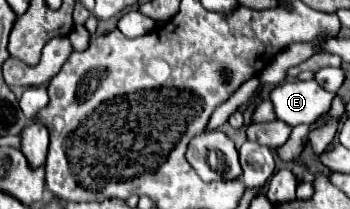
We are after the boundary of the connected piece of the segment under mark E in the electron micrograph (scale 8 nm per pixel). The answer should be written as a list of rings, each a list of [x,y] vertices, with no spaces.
[[[286,80],[270,92],[278,120],[298,126],[312,124],[330,110],[334,94],[318,86],[316,80]]]

